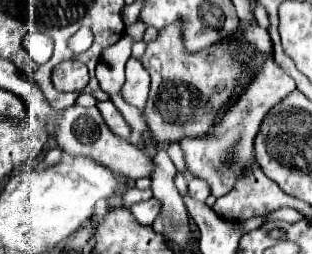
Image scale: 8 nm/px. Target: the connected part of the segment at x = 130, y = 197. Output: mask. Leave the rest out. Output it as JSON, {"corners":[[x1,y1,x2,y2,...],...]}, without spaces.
{"corners":[[127,187,127,189,121,193,123,205,125,205,127,209,129,209,133,203,137,203,137,201,145,201,145,199,151,199,151,197,153,197,151,189,141,191,141,189,137,189,137,187]]}

